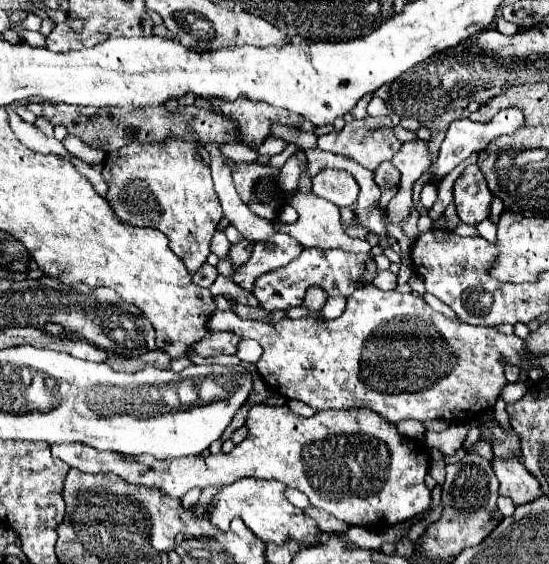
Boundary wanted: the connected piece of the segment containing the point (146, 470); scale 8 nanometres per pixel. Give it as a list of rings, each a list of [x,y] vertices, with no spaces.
[[[253,405],[245,423],[248,436],[243,443],[239,443],[231,453],[217,453],[217,455],[191,455],[179,459],[155,459],[151,455],[137,455],[125,457],[117,451],[97,451],[89,445],[51,445],[53,457],[65,461],[69,467],[75,467],[83,473],[115,473],[125,477],[135,485],[155,487],[169,497],[183,497],[189,489],[211,487],[211,485],[231,485],[243,477],[255,479],[275,479],[285,483],[287,487],[299,489],[305,493],[313,507],[331,513],[333,517],[361,525],[369,529],[391,527],[401,521],[407,521],[419,513],[423,513],[431,503],[431,491],[425,487],[425,475],[429,473],[429,449],[419,439],[405,437],[397,431],[395,425],[385,421],[381,415],[373,413],[371,409],[327,409],[319,411],[313,417],[295,415],[287,405],[281,407],[267,407],[267,405]]]

